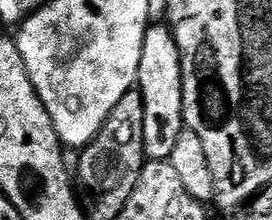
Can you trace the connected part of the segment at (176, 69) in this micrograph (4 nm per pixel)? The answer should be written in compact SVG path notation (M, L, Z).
M152 23L145 34L141 50L141 66L137 90L143 95L145 126L143 141L147 160L170 161L177 138L185 131L183 123L183 59L170 27L166 23Z

